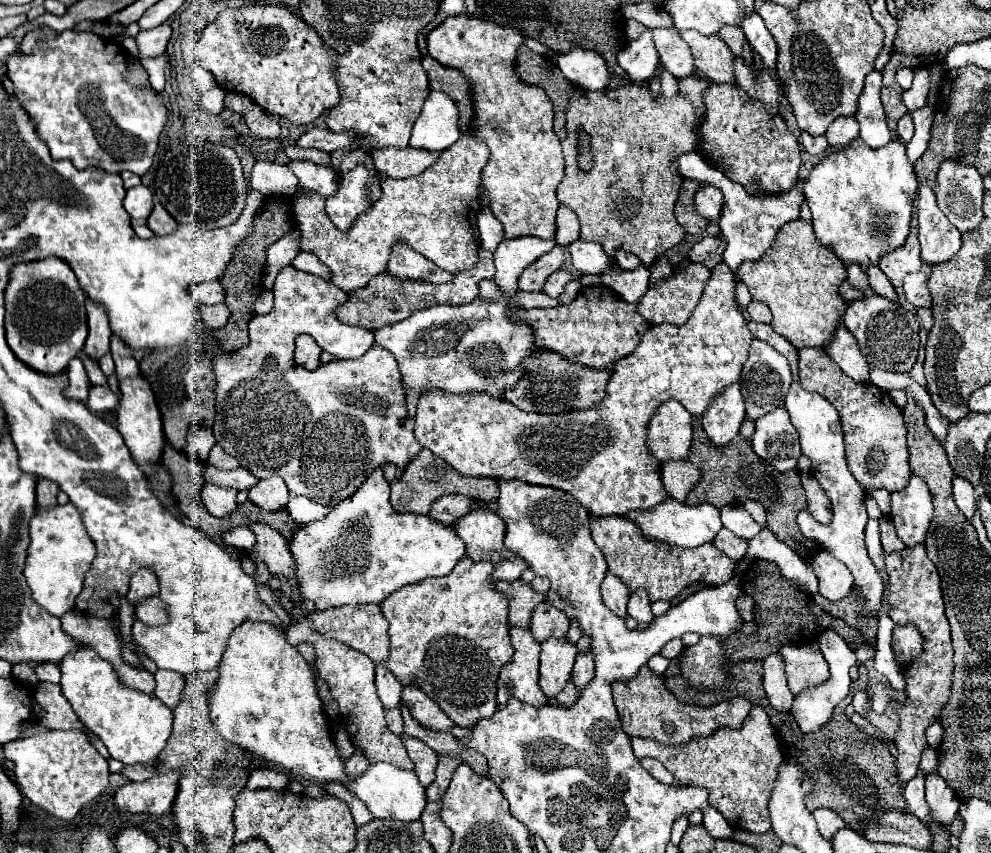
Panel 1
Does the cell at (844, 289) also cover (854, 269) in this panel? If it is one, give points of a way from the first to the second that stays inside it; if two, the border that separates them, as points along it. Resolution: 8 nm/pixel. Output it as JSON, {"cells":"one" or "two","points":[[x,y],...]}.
{"cells":"two","points":[[847,281],[849,282],[849,284],[851,284],[851,286],[854,286],[859,290],[863,290],[863,292],[867,294]]}

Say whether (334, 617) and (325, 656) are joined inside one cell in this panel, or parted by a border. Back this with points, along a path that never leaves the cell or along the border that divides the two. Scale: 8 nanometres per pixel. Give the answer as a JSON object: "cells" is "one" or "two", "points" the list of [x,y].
{"cells":"two","points":[[293,620],[303,621],[308,619],[312,623],[313,630],[320,633],[320,635],[338,640],[340,643],[366,654],[376,663]]}

